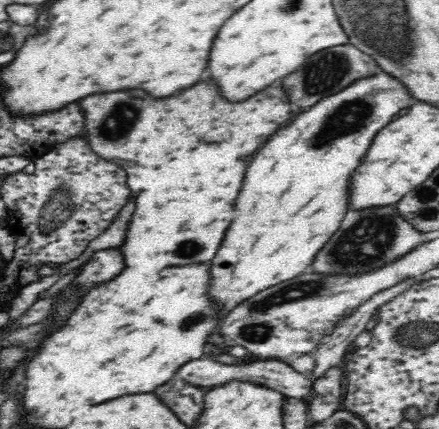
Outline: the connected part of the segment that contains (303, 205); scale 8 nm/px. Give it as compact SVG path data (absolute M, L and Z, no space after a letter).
M379 70L377 74L359 78L355 84L343 88L337 94L321 98L309 110L295 116L287 128L277 130L271 140L267 140L265 146L257 150L249 164L241 196L235 204L237 226L233 224L229 228L223 246L213 260L215 266L211 294L219 300L217 307L225 310L223 318L239 301L273 284L295 278L305 268L309 268L318 250L341 226L351 204L351 178L370 152L379 130L387 127L399 110L409 108L413 102L415 100L411 98L411 92L403 82L399 82L399 78Z

